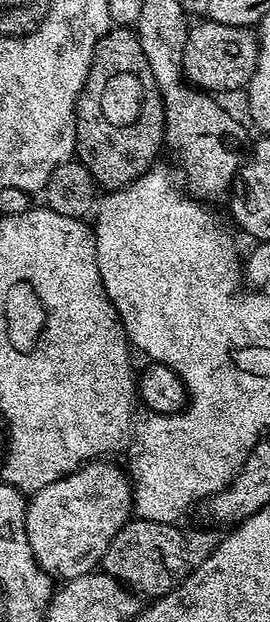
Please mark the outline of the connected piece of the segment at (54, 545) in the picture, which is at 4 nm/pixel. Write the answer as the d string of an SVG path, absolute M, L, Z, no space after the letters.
M96 458L68 476L63 476L57 482L45 486L40 492L34 493L27 500L27 517L25 518L25 531L27 542L33 552L33 558L39 567L47 571L48 576L66 582L77 578L86 572L94 572L100 567L101 558L113 542L113 538L127 525L133 516L131 503L131 481L128 473L119 468L107 458Z

